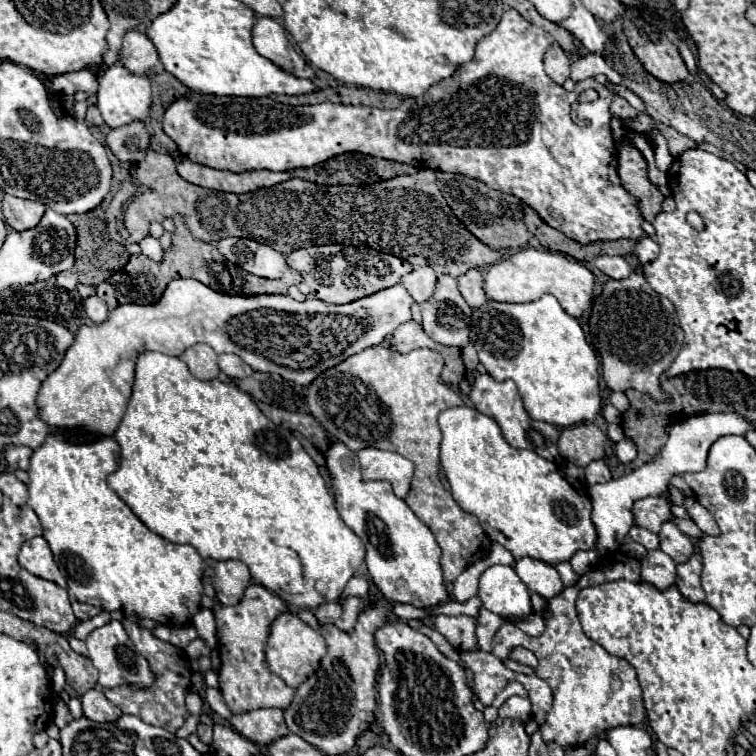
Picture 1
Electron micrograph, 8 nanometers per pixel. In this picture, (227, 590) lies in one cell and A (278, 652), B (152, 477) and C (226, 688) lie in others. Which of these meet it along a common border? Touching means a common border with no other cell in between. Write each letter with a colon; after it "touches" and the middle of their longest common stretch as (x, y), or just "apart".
A: apart
B: touches (238, 560)
C: touches (239, 600)

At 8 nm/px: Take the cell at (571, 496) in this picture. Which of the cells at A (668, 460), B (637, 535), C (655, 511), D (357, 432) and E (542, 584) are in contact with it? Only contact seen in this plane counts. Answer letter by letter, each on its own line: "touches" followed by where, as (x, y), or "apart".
A: touches (591, 518)
B: apart
C: apart
D: touches (441, 433)
E: touches (536, 560)

